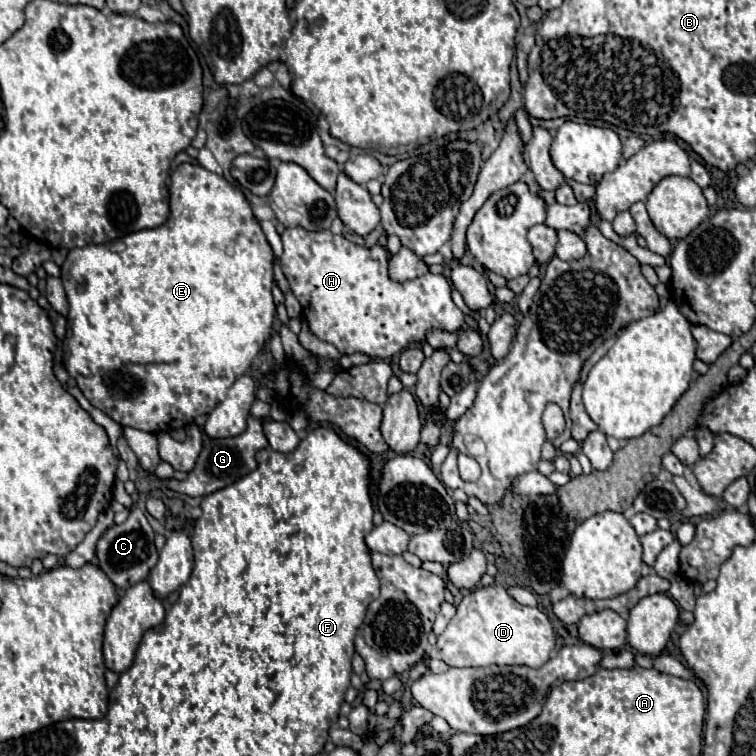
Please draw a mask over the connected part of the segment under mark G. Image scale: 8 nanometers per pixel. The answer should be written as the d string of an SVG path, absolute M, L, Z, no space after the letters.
M248 417L248 427L244 433L240 433L236 437L228 437L228 439L210 439L202 447L194 469L188 473L188 477L184 481L176 481L176 479L160 479L160 481L166 489L172 489L176 493L184 493L190 497L204 497L204 495L210 495L210 493L238 481L246 473L252 473L252 469L256 469L254 455L258 449L264 449L264 447L268 447L268 441L262 431L262 421L256 417Z

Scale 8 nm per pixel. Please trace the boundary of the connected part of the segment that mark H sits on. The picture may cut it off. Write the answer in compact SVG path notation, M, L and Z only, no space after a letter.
M292 227L282 233L284 255L282 271L290 283L294 297L302 305L302 317L308 329L322 341L332 343L342 355L366 353L368 357L392 357L410 345L426 341L426 331L460 331L464 327L464 313L454 305L450 297L450 283L444 275L426 273L422 277L398 283L388 275L388 251L382 245L364 247L348 241L344 235L324 231L306 231L304 227Z

